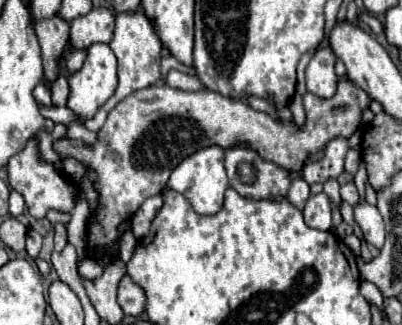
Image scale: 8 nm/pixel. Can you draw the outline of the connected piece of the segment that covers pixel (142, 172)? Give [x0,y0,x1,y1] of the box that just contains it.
[54,79,370,259]

